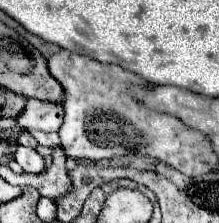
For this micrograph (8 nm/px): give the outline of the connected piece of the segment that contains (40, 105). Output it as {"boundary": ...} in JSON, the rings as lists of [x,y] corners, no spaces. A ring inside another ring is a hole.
{"boundary":[[[31,98],[23,116],[17,122],[27,130],[43,130],[43,132],[59,132],[63,124],[63,104],[61,102],[45,102]]]}

